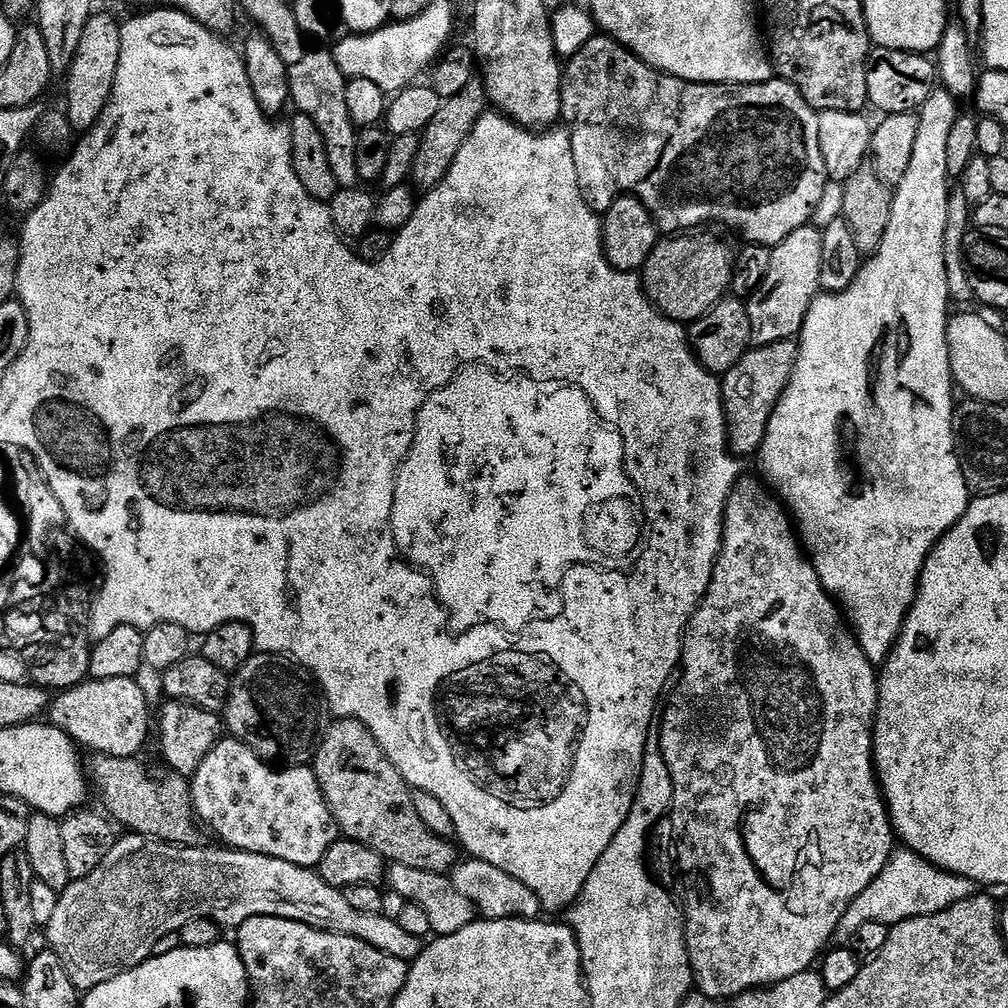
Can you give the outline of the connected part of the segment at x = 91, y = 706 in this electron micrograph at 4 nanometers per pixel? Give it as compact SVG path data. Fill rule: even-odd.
M136 678L85 679L51 701L47 719L77 745L93 748L93 753L139 757L148 740L148 696L140 682Z

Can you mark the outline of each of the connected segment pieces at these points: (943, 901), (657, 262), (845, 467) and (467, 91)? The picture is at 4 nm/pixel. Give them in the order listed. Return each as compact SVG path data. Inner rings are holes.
M907 846L901 849L901 852L900 849L893 851L882 874L878 874L878 878L874 878L870 886L866 886L855 900L849 903L848 909L844 911L844 917L840 919L840 924L836 928L834 936L837 941L851 941L855 932L871 920L889 926L901 924L902 921L915 916L929 916L941 912L974 895L974 885L970 878L932 864Z
M672 234L654 246L642 269L644 292L657 310L679 324L690 326L702 318L732 286L734 248L716 236Z
M937 90L933 92L931 98L918 109L920 121L918 122L918 138L914 141L914 158L910 158L910 167L906 170L906 175L902 177L902 182L895 185L894 195L892 197L892 209L890 210L890 226L886 226L886 238L882 238L882 246L878 246L878 250L873 252L871 256L863 261L864 265L860 268L862 257L857 246L854 245L853 234L850 233L849 226L841 218L835 220L826 229L823 229L823 244L822 244L822 274L820 275L821 289L825 291L823 294L817 296L816 301L810 306L810 310L806 314L806 322L802 326L798 337L798 347L796 350L796 365L790 374L790 382L786 386L786 390L780 396L780 400L774 406L774 410L770 414L770 422L766 426L766 434L764 441L758 453L758 461L760 460L760 468L764 471L763 479L774 489L775 495L782 501L785 509L790 513L791 519L794 521L795 531L798 533L799 539L802 541L802 547L811 560L814 570L818 574L818 578L822 582L822 586L828 591L829 596L836 601L837 605L842 609L843 615L846 617L847 623L852 629L853 636L860 644L860 649L866 654L866 658L873 664L873 666L883 665L884 661L888 659L892 648L896 645L896 640L900 636L900 631L904 625L904 619L908 617L908 611L912 609L912 603L916 601L916 590L920 586L920 575L924 569L925 562L928 561L928 555L931 554L932 548L945 534L953 528L956 523L964 517L964 511L968 509L970 503L970 493L968 484L964 480L962 474L962 466L960 465L960 457L956 455L956 433L954 431L954 403L952 404L952 392L954 393L954 381L952 378L952 367L950 366L950 350L948 349L948 322L950 319L950 301L948 299L948 287L946 286L946 262L944 261L944 235L946 234L946 210L948 209L948 197L950 195L950 177L946 170L946 145L949 141L951 127L958 117L957 97L945 90Z
M473 78L459 94L454 98L441 103L438 114L434 114L430 126L426 126L419 133L420 145L418 146L418 158L414 158L414 170L410 177L413 189L421 193L429 192L436 188L446 178L450 166L454 166L454 158L458 158L458 150L466 142L466 138L472 136L474 126L489 111L488 91L484 88L483 79Z

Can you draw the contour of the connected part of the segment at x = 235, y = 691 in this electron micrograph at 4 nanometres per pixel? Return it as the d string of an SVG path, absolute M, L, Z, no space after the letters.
M253 654L231 677L222 719L231 739L251 745L252 736L265 732L276 739L277 746L292 759L289 761L304 762L315 753L324 735L324 712L326 716L326 701L308 669L279 656Z

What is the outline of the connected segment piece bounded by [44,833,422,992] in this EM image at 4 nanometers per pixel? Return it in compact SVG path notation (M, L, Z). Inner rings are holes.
M127 833L113 841L105 858L86 878L69 881L57 897L53 917L44 926L44 932L49 949L58 954L71 984L78 992L93 989L126 969L136 968L153 955L151 940L167 932L175 933L185 920L194 918L212 920L221 929L235 930L251 916L284 916L288 920L303 920L306 924L325 928L327 932L353 936L399 960L411 962L422 951L421 937L402 930L396 920L379 911L350 906L343 891L327 884L319 871L266 854L242 852L239 848L204 847L168 844L165 840L149 840L147 836Z

